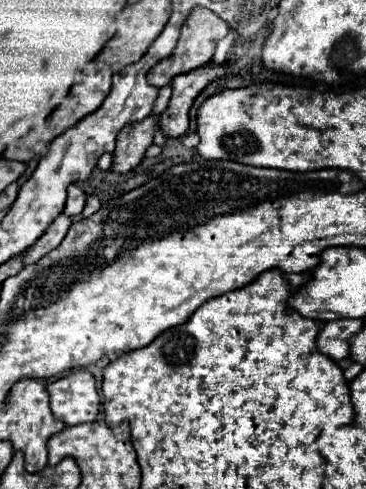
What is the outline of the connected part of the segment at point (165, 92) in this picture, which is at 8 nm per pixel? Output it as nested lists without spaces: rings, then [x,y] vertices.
[[[165,85],[165,87],[161,87],[161,89],[159,89],[159,97],[157,97],[157,101],[155,101],[153,113],[155,113],[155,115],[161,115],[161,113],[167,109],[169,99],[171,99],[171,87],[169,87],[169,85]]]

